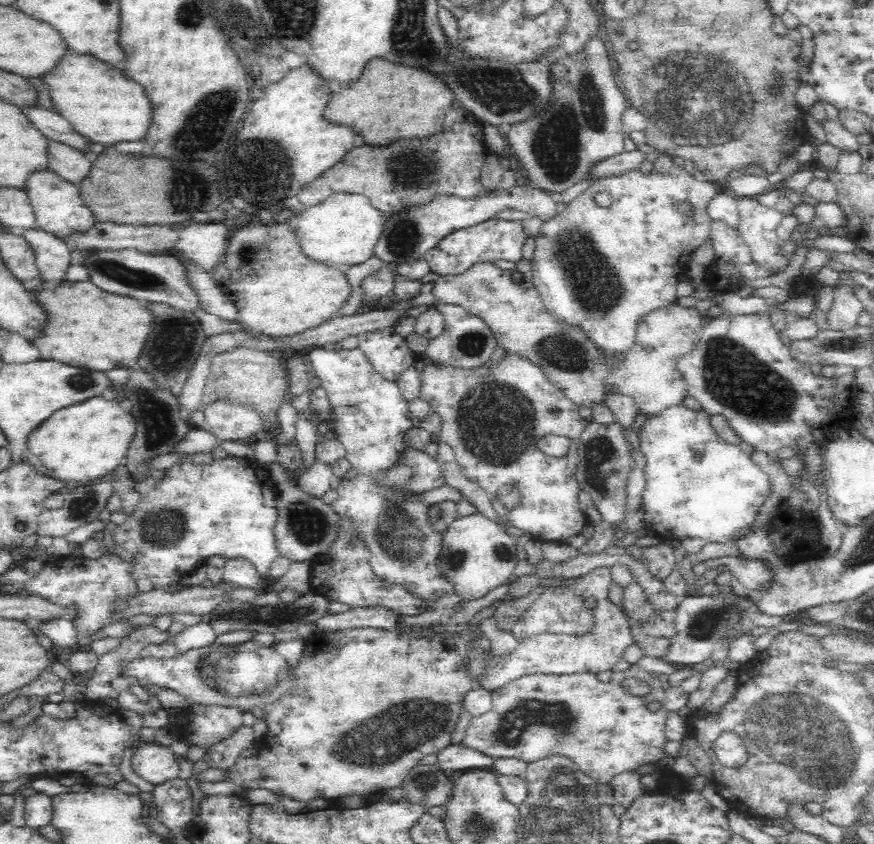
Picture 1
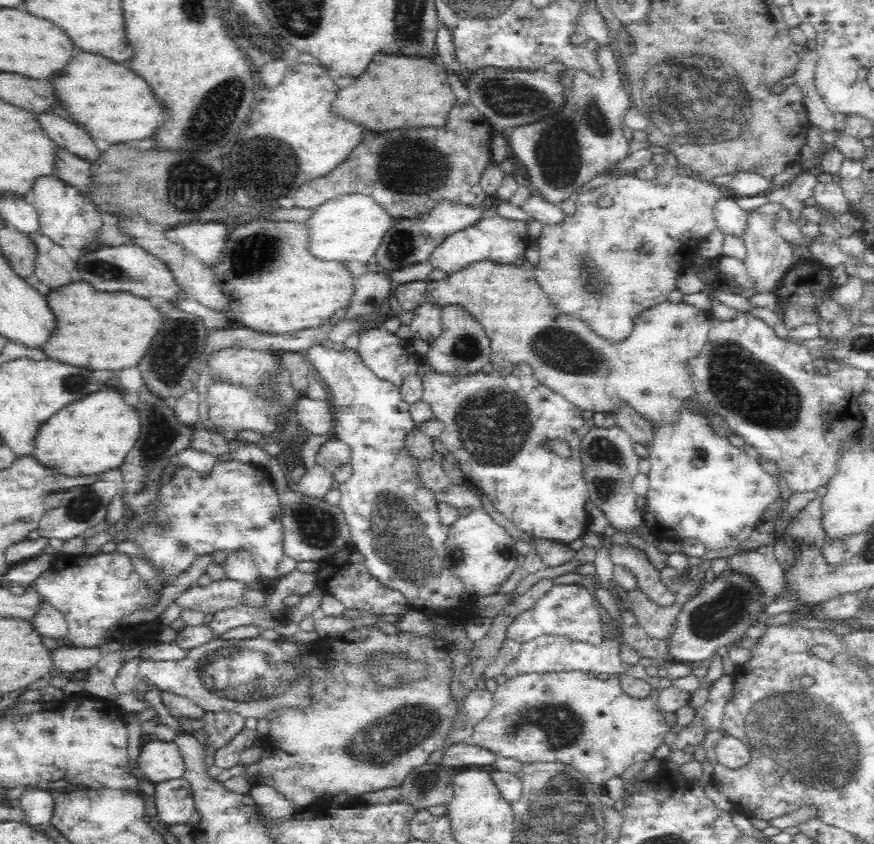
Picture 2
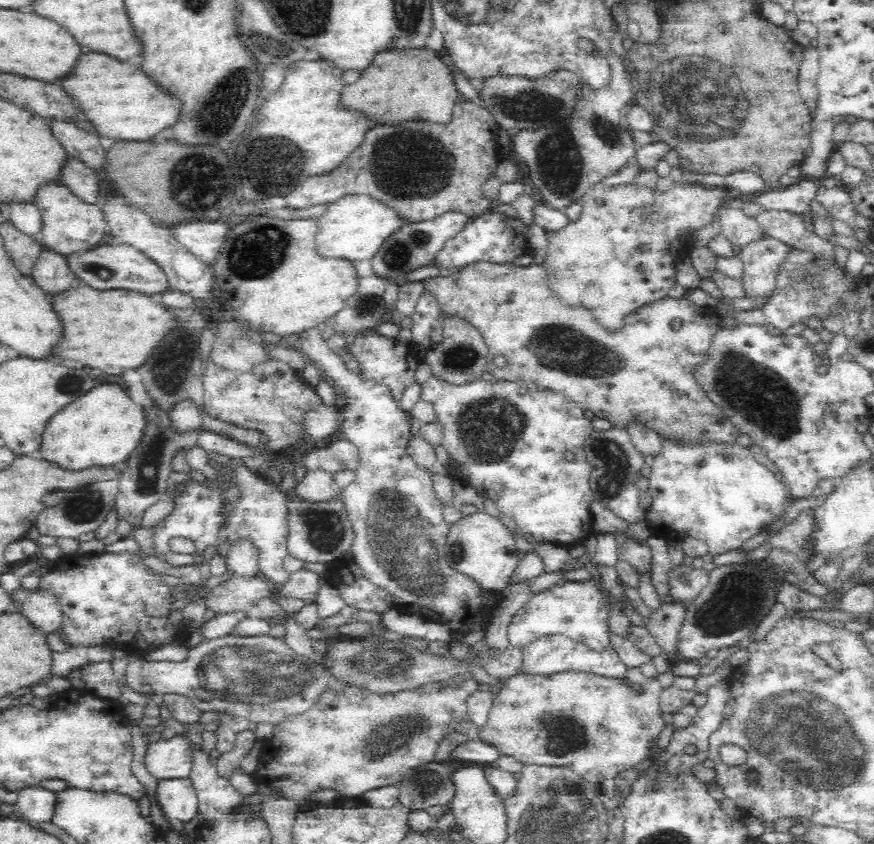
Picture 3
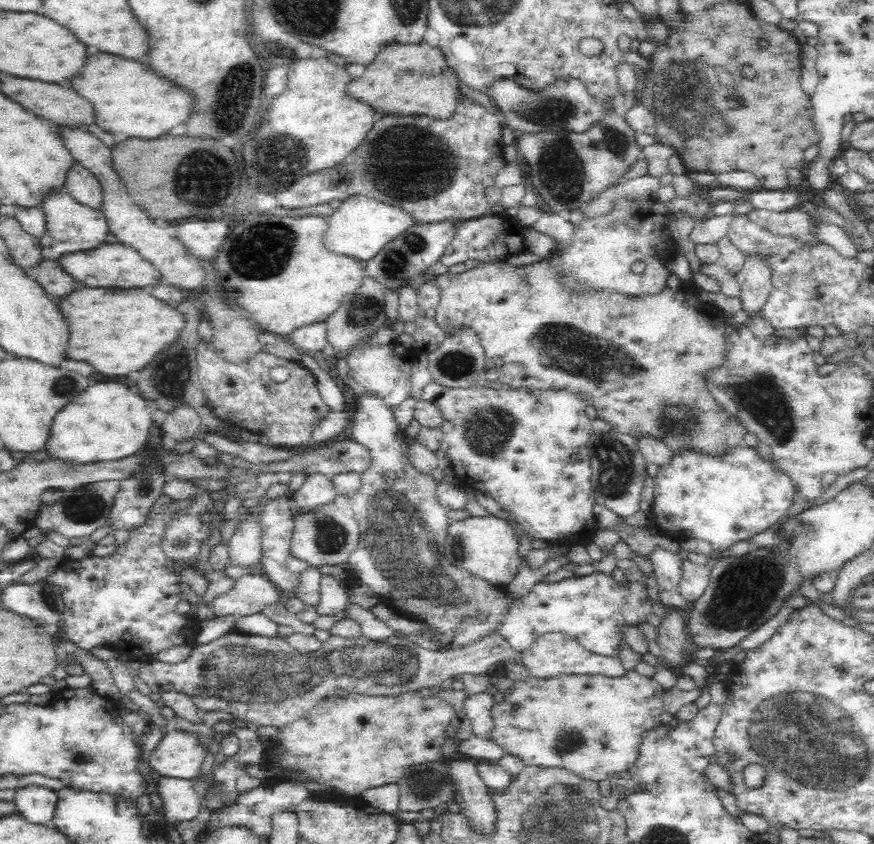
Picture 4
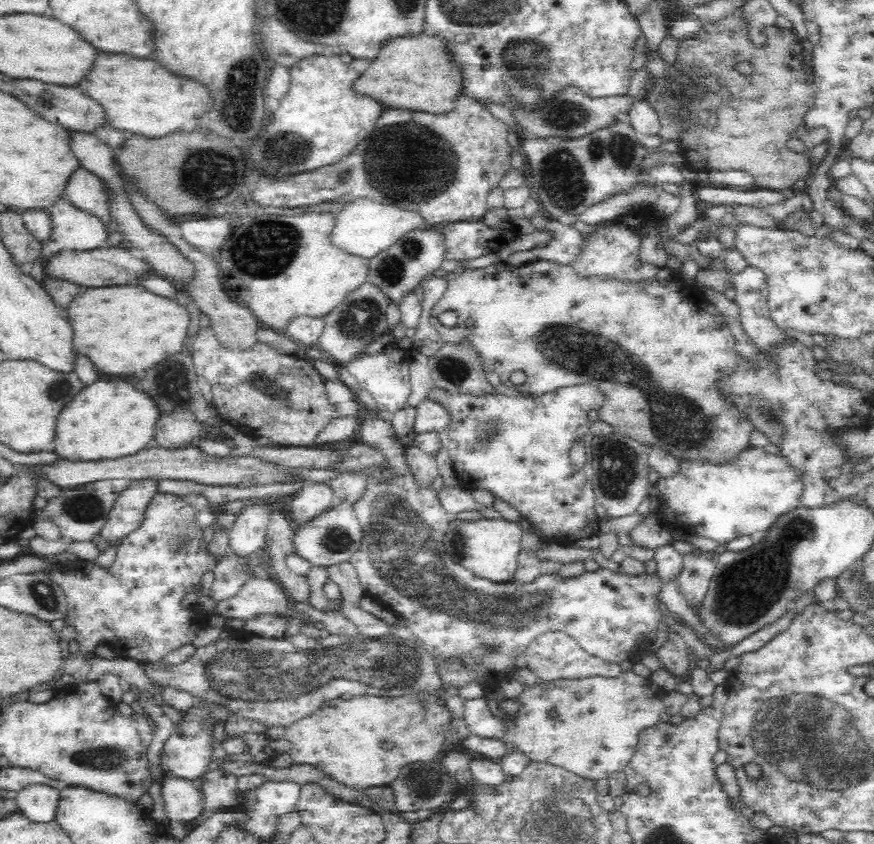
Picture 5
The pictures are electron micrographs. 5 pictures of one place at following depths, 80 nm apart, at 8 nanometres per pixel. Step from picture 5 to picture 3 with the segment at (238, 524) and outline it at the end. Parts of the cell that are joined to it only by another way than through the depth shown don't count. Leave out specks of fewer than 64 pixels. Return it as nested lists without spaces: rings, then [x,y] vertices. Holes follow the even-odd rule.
[[[238,540],[227,551],[225,565],[234,577],[252,578],[259,571],[257,551],[249,540]]]

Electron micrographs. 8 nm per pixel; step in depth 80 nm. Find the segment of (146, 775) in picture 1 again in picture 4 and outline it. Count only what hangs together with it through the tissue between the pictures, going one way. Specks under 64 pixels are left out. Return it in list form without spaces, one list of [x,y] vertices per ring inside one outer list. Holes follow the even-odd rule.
[[[169,729],[148,756],[150,768],[158,776],[193,779],[198,774],[207,751],[206,745],[198,741],[198,736],[197,733]]]

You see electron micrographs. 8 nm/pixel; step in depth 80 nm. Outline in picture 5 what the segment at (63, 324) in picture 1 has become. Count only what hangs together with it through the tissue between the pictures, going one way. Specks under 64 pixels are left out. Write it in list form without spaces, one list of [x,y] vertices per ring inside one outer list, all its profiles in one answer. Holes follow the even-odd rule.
[[[140,285],[111,286],[111,287],[85,287],[86,292],[80,290],[67,304],[67,317],[71,327],[74,328],[72,350],[76,356],[86,356],[94,362],[94,368],[104,374],[124,376],[134,374],[150,368],[156,360],[170,356],[172,352],[181,349],[185,332],[189,325],[189,314],[185,308],[176,304],[173,298],[152,294]]]

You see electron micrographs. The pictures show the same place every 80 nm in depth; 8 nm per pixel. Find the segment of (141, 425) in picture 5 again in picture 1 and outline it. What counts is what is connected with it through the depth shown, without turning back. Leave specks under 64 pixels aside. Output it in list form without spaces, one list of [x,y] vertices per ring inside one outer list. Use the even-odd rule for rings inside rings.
[[[104,398],[89,399],[84,404],[56,410],[43,424],[30,432],[21,459],[40,476],[86,486],[123,464],[134,432],[134,417],[124,412],[119,404],[112,404]]]

